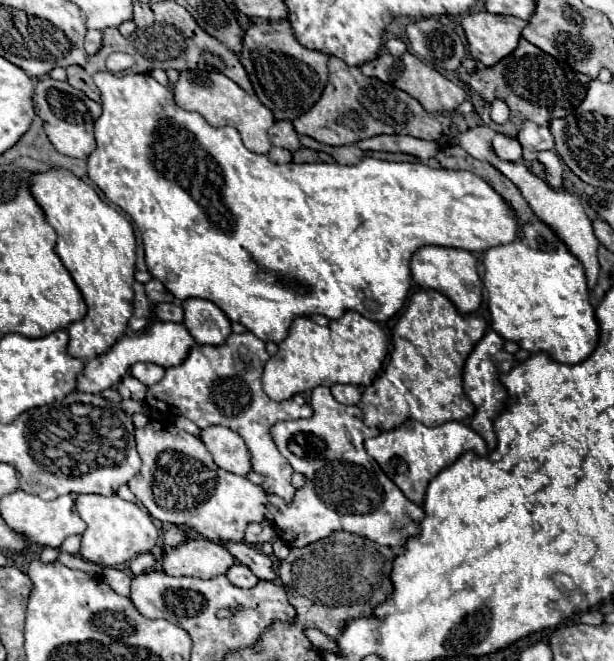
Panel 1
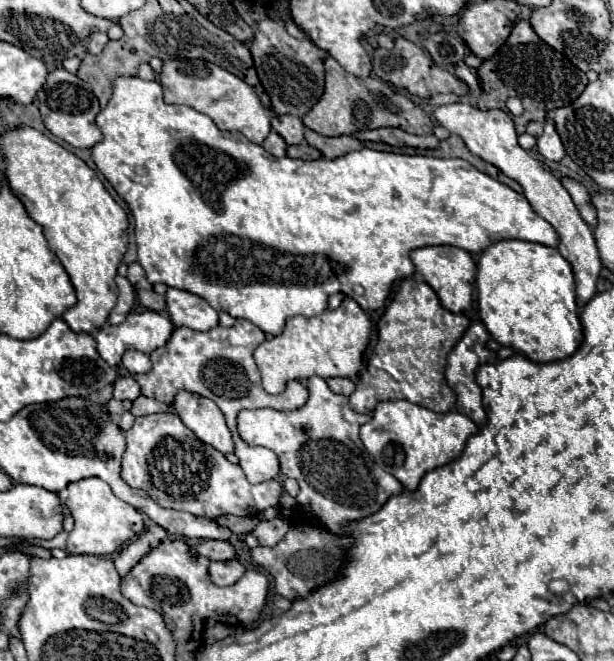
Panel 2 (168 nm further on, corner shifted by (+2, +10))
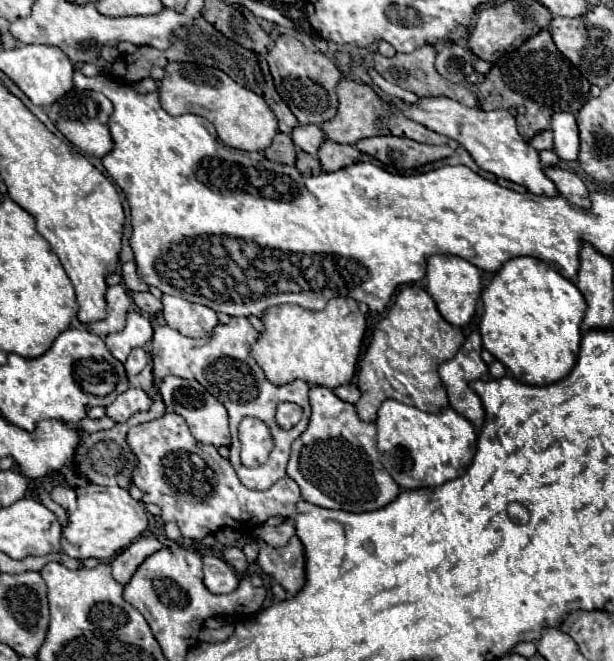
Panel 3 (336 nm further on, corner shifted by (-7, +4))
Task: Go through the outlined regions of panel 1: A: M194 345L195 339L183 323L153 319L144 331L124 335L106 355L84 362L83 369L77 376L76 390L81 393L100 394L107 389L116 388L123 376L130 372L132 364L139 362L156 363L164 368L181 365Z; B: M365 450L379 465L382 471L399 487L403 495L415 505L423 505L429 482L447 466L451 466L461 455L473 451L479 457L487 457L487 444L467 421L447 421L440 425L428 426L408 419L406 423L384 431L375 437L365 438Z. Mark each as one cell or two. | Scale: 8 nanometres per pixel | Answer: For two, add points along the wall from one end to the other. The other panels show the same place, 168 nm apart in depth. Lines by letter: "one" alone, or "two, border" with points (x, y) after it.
A: one
B: one

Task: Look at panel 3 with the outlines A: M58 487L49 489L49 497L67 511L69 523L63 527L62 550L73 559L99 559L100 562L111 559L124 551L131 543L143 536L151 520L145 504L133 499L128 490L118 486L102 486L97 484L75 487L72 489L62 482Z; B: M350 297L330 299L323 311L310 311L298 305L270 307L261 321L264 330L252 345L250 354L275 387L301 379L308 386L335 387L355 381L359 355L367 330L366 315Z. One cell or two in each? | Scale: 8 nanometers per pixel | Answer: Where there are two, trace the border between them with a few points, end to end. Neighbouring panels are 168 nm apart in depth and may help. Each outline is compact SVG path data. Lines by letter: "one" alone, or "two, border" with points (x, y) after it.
A: one
B: one

